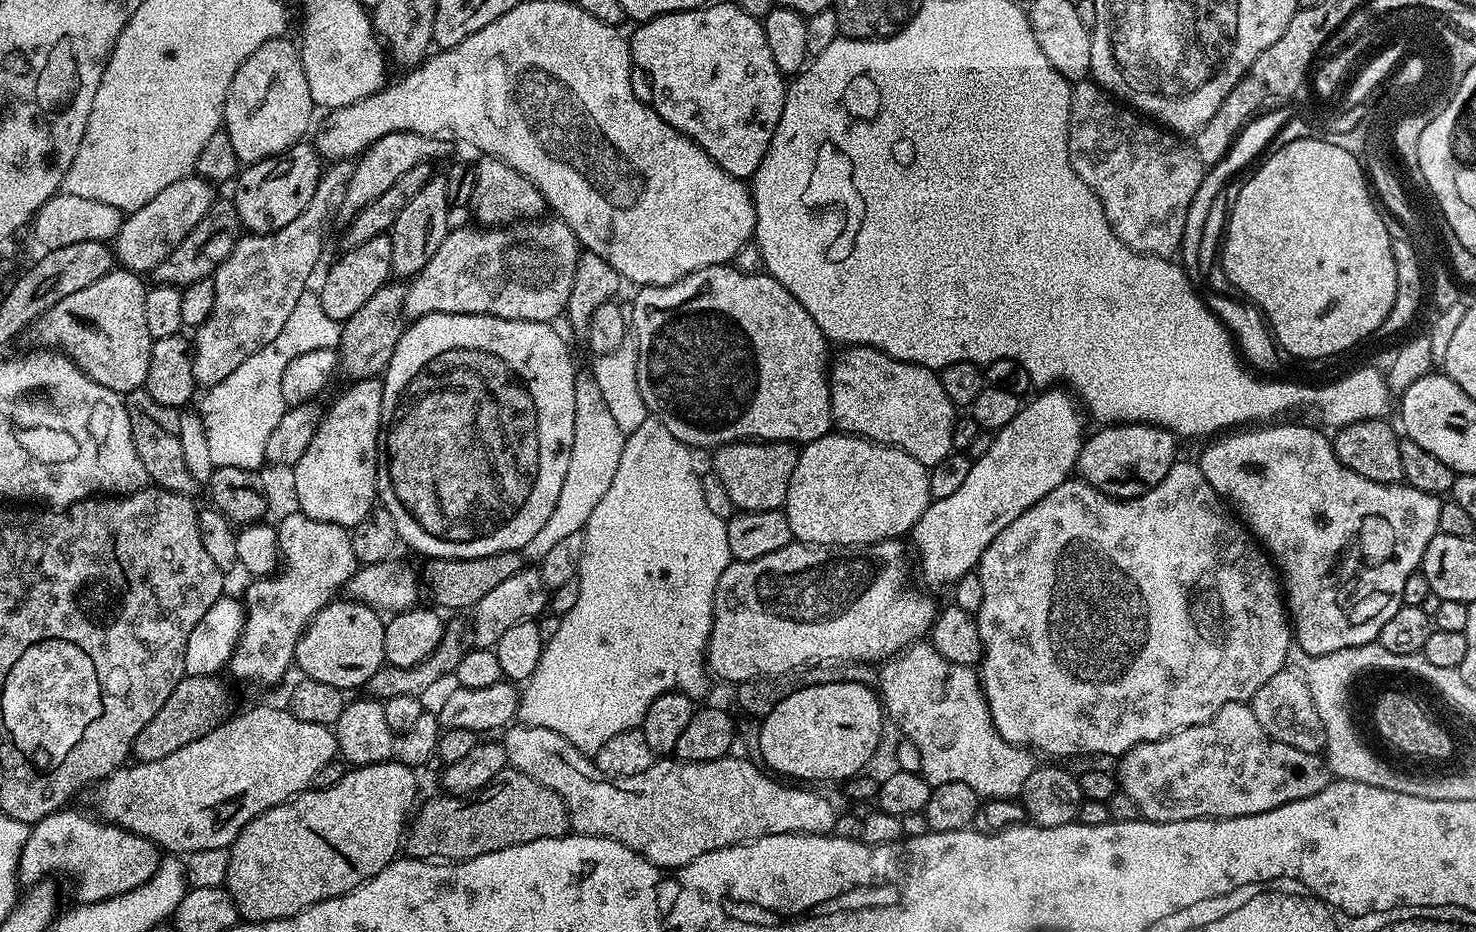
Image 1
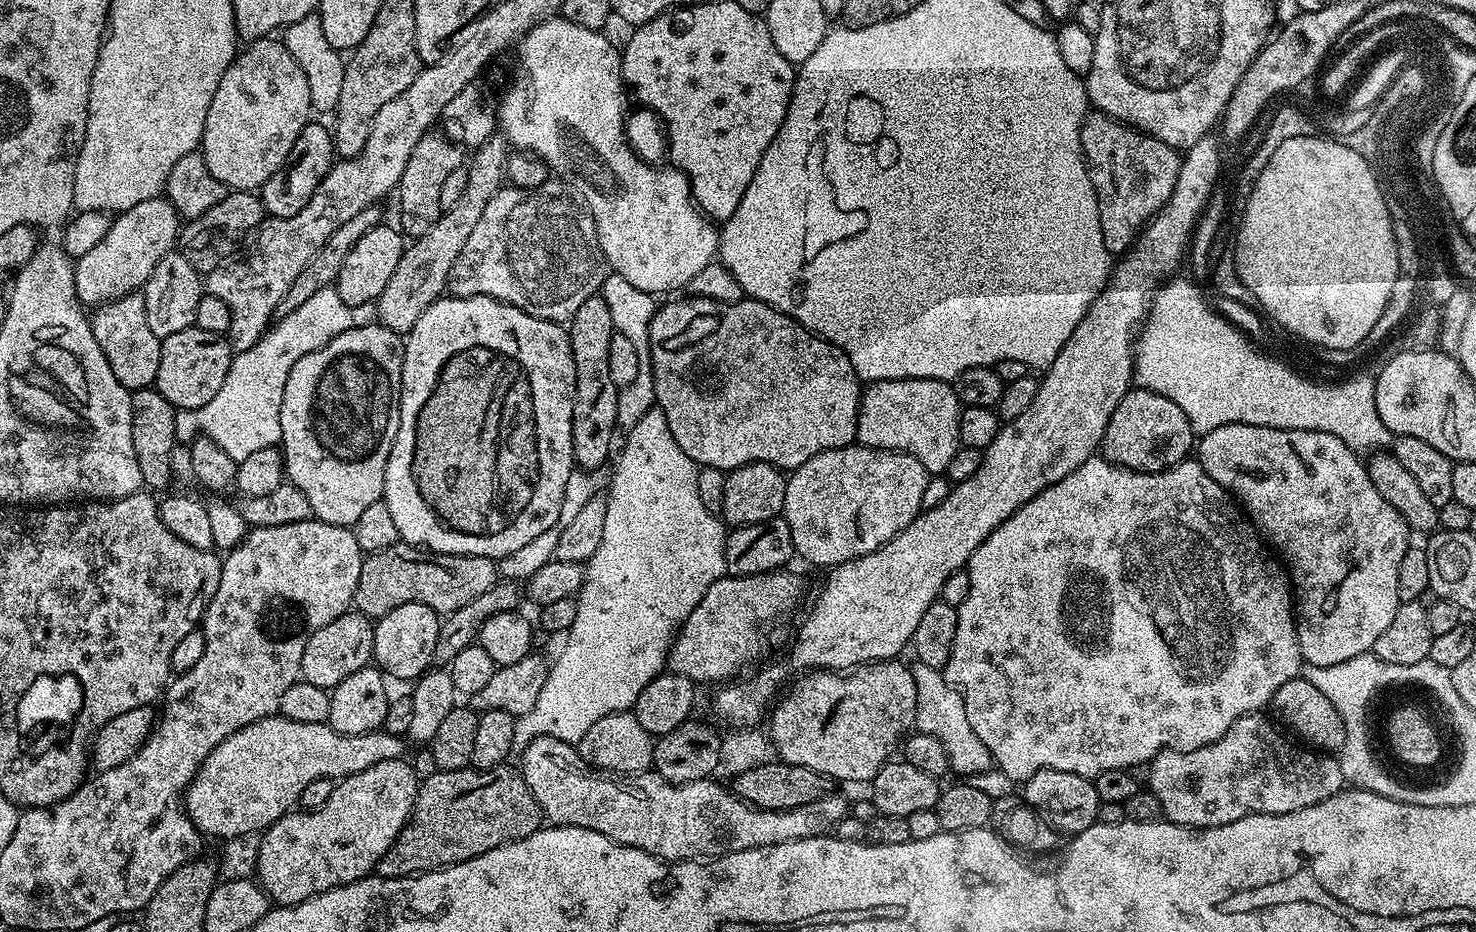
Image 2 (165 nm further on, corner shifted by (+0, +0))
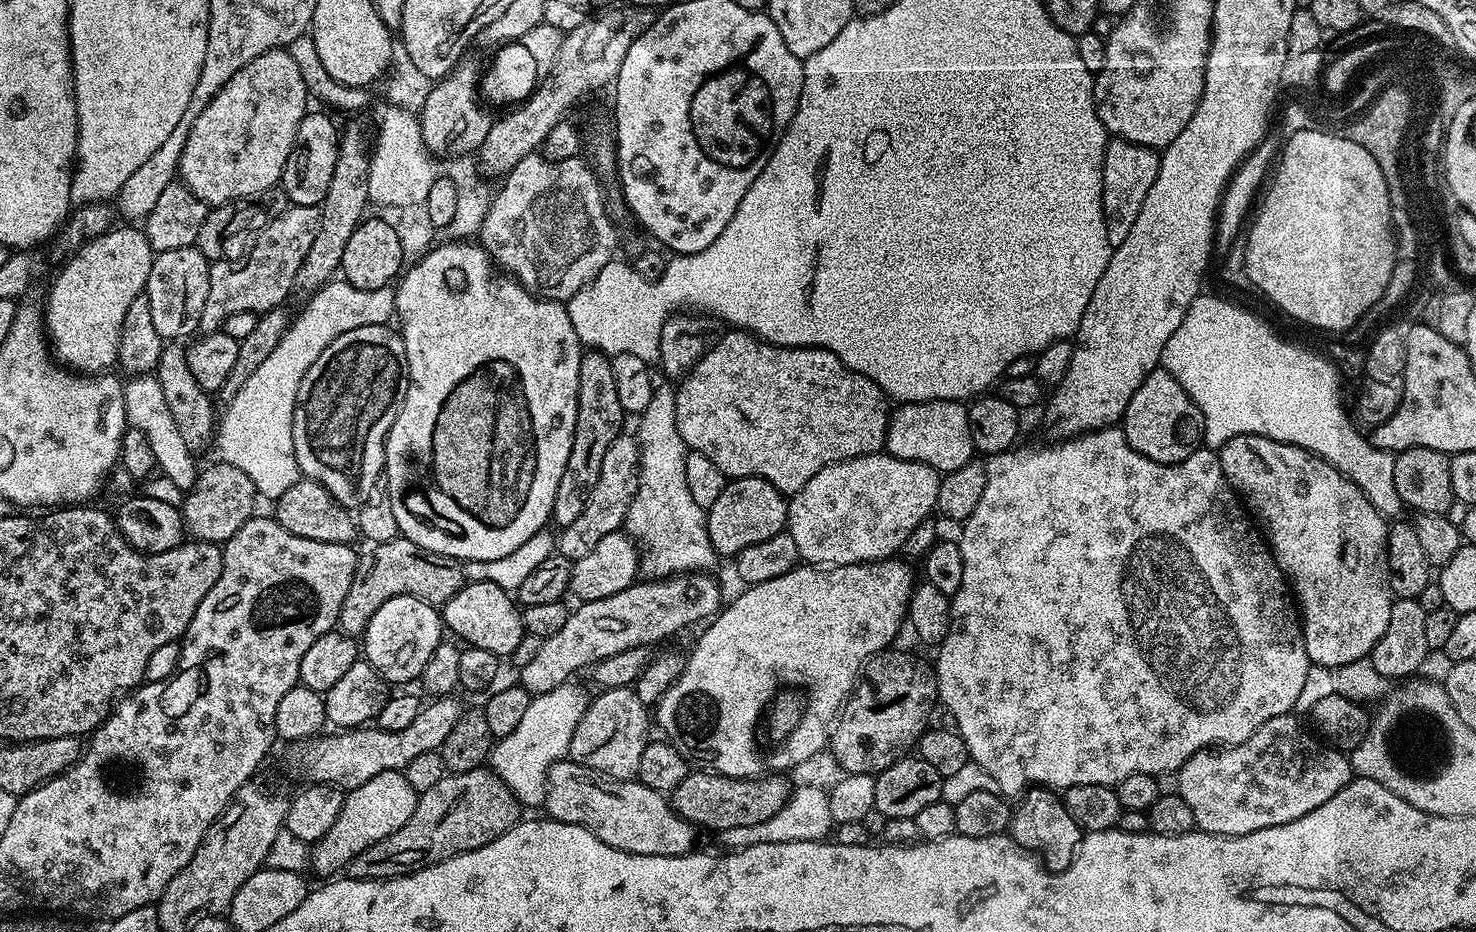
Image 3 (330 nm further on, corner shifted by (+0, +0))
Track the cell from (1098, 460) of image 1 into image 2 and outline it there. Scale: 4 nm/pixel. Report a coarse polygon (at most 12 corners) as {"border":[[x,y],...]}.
{"border":[[1136,386],[1099,447],[1135,472],[1189,459],[1194,433],[1173,400]]}

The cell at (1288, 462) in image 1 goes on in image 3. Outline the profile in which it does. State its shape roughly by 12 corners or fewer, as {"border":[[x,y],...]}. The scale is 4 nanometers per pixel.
{"border":[[1218,449],[1298,601],[1315,667],[1390,623],[1389,521],[1330,462]]}

